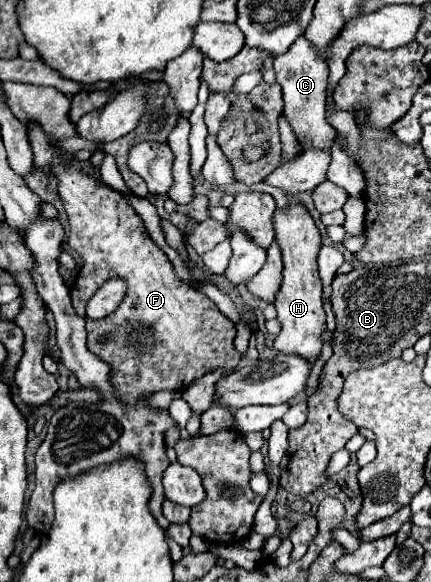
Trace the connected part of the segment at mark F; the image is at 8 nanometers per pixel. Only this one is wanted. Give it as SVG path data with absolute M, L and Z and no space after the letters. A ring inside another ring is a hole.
M27 124L27 130L29 130L31 148L35 154L35 168L41 170L43 174L53 174L57 178L59 198L63 202L63 208L65 208L65 212L69 216L69 224L71 224L67 242L85 260L75 284L71 286L71 300L73 300L75 312L85 318L87 298L91 298L97 292L97 288L101 284L105 284L109 278L117 276L117 278L127 280L127 294L113 314L109 314L101 320L87 318L87 348L113 368L111 382L117 390L115 394L123 402L135 404L141 396L155 394L159 390L187 388L193 380L201 378L205 372L215 370L217 366L223 366L227 370L225 374L233 372L241 360L241 354L233 346L235 324L219 312L219 308L215 306L213 300L209 300L199 290L177 280L169 258L151 240L141 216L133 210L133 206L127 202L127 198L123 194L119 194L117 190L109 188L103 182L97 182L83 168L73 168L71 164L75 162L75 156L55 148L55 140L41 132L41 124ZM105 332L111 332L113 340L109 344L99 344L97 338Z

